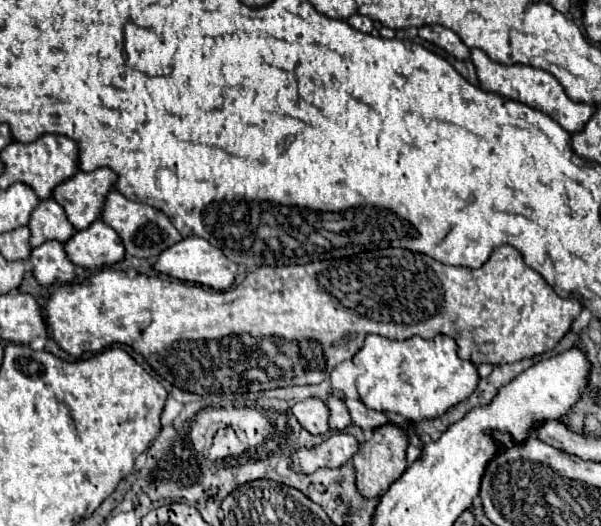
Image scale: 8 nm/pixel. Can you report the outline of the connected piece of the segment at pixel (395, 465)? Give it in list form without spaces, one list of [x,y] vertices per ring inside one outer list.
[[[388,423],[384,427],[374,429],[372,439],[364,441],[360,451],[352,457],[354,473],[356,473],[356,489],[368,499],[380,497],[406,471],[406,467],[408,467],[406,447],[408,447],[408,439],[406,439],[406,431],[402,427]]]

